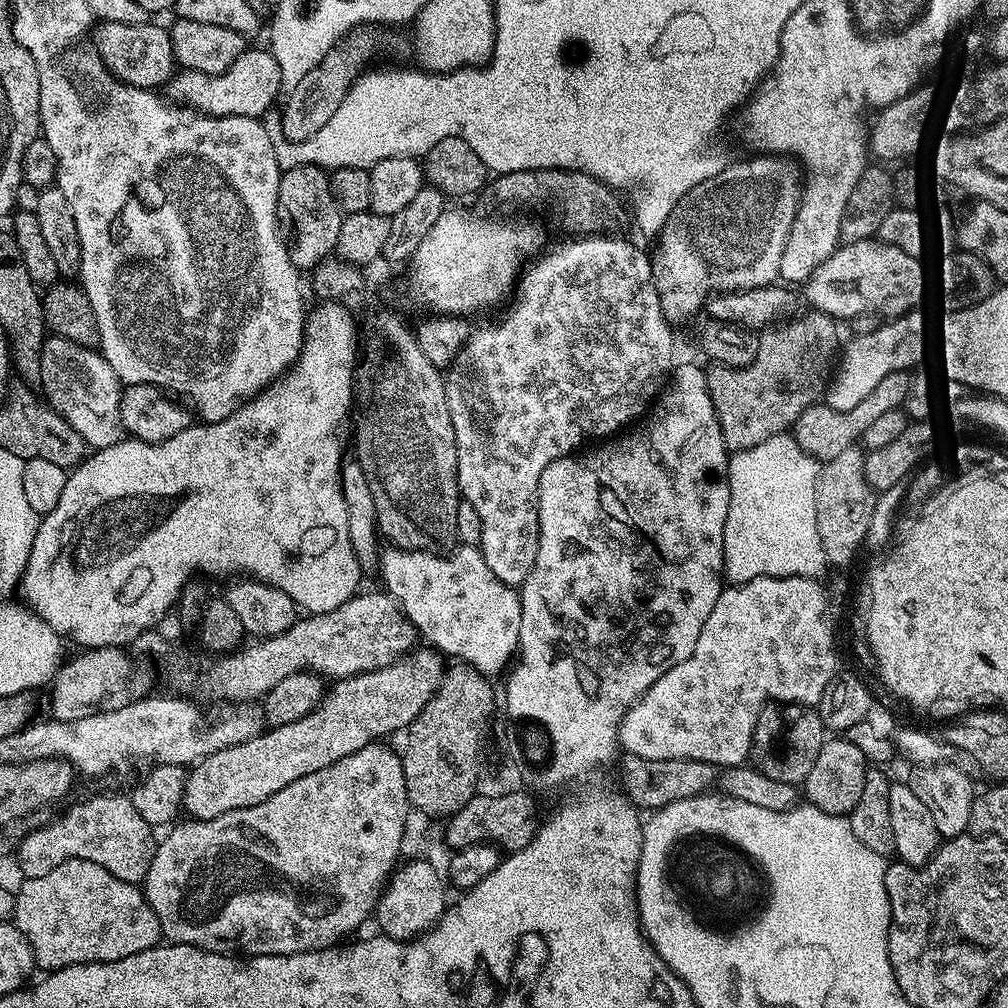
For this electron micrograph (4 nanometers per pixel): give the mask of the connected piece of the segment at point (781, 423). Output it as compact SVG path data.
M808 310L805 316L800 316L797 320L792 319L785 319L783 322L777 323L771 330L759 333L756 340L756 353L746 367L712 366L709 367L710 370L707 369L708 397L715 412L715 420L720 428L724 447L729 453L753 448L766 442L771 436L781 435L795 424L801 413L817 403L818 397L825 387L826 372L824 376L824 367L827 366L828 359L832 356L833 317L827 316L825 312Z

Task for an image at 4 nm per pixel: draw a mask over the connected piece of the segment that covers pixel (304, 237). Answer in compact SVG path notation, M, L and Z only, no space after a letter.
M303 164L281 171L276 218L281 233L286 237L290 262L297 270L315 269L335 253L344 216L334 202L328 178L329 173L316 164Z

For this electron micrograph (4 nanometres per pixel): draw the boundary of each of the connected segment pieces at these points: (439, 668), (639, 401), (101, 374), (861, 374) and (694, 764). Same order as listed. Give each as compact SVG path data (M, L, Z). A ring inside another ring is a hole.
M420 646L407 652L402 658L390 662L390 666L382 666L382 670L363 672L335 681L325 691L324 699L319 706L310 714L306 714L306 718L298 718L298 722L269 727L261 731L260 735L238 746L218 750L218 754L210 754L195 765L187 773L184 781L183 811L189 812L187 815L193 820L209 820L235 808L258 806L258 802L266 802L266 798L278 794L278 790L286 790L290 782L298 782L298 778L306 778L306 774L314 774L314 770L322 770L362 750L367 744L377 743L384 738L380 736L388 736L391 732L403 733L414 722L414 718L422 714L426 702L434 698L446 671L446 664L443 662L445 663L441 653L431 647Z
M596 234L591 238L572 238L569 239L572 240L569 244L560 244L552 249L549 247L543 254L537 255L531 261L533 264L529 268L527 265L519 273L518 283L514 289L514 300L517 300L517 304L509 303L503 309L505 312L501 320L496 320L485 328L473 327L467 334L463 348L447 366L442 376L445 402L456 443L456 486L460 489L462 499L474 508L480 519L482 526L478 545L480 555L483 556L486 566L490 566L494 578L498 578L503 584L509 586L523 585L534 566L534 558L538 554L540 523L536 505L536 487L542 478L542 470L546 470L546 466L550 466L550 462L558 458L573 455L581 446L599 441L601 438L611 437L627 429L633 422L639 421L649 411L653 401L659 397L674 368L672 332L668 329L671 327L661 313L655 291L646 279L645 273L644 276L640 273L640 264L636 261L635 250L624 240L612 239L616 238L609 238L604 234Z
M49 335L40 352L40 382L43 399L78 430L89 449L114 446L122 438L120 394L122 385L110 362L95 348L83 348L61 336Z
M913 310L897 315L889 324L876 328L873 332L864 332L856 336L844 348L840 356L840 365L836 373L831 373L826 387L822 392L822 400L829 408L836 412L854 410L858 402L874 388L882 378L893 374L903 373L903 368L908 367L924 352L924 339L928 336L928 324L920 320L920 316ZM897 319L897 320L896 320Z
M625 755L619 761L620 776L618 772L618 784L625 796L636 805L637 809L659 810L670 806L670 802L682 802L686 798L703 796L709 791L708 788L717 783L718 768L715 764L687 760L686 758L670 758L669 760L651 760L650 758L638 758L637 756Z

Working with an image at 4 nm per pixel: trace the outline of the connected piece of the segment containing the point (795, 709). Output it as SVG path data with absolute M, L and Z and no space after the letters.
M769 702L758 714L758 722L754 726L752 735L751 763L766 778L774 778L774 782L803 785L806 774L810 774L810 766L814 766L814 758L818 758L818 750L822 750L826 739L826 729L820 720L819 711L815 707L802 704L786 704L783 702Z

